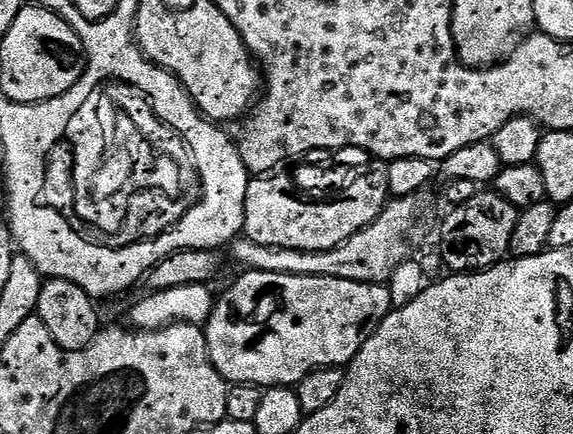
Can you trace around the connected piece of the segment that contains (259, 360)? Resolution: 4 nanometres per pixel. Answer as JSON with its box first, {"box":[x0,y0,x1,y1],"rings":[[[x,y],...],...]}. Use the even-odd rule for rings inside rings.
{"box":[205,270,393,388],"rings":[[[247,270],[243,275],[228,288],[222,295],[215,299],[215,307],[211,309],[211,315],[207,317],[205,323],[205,333],[207,335],[207,347],[209,356],[217,368],[217,372],[222,378],[226,378],[228,383],[242,384],[245,386],[262,386],[270,388],[272,386],[285,386],[294,388],[309,372],[320,370],[326,366],[337,366],[346,368],[351,361],[361,352],[365,340],[375,329],[382,324],[388,314],[393,309],[391,294],[387,291],[386,285],[378,282],[354,282],[353,280],[341,280],[340,278],[318,278],[317,276],[293,276],[292,274],[278,274],[277,272],[261,272],[260,270]]]}

